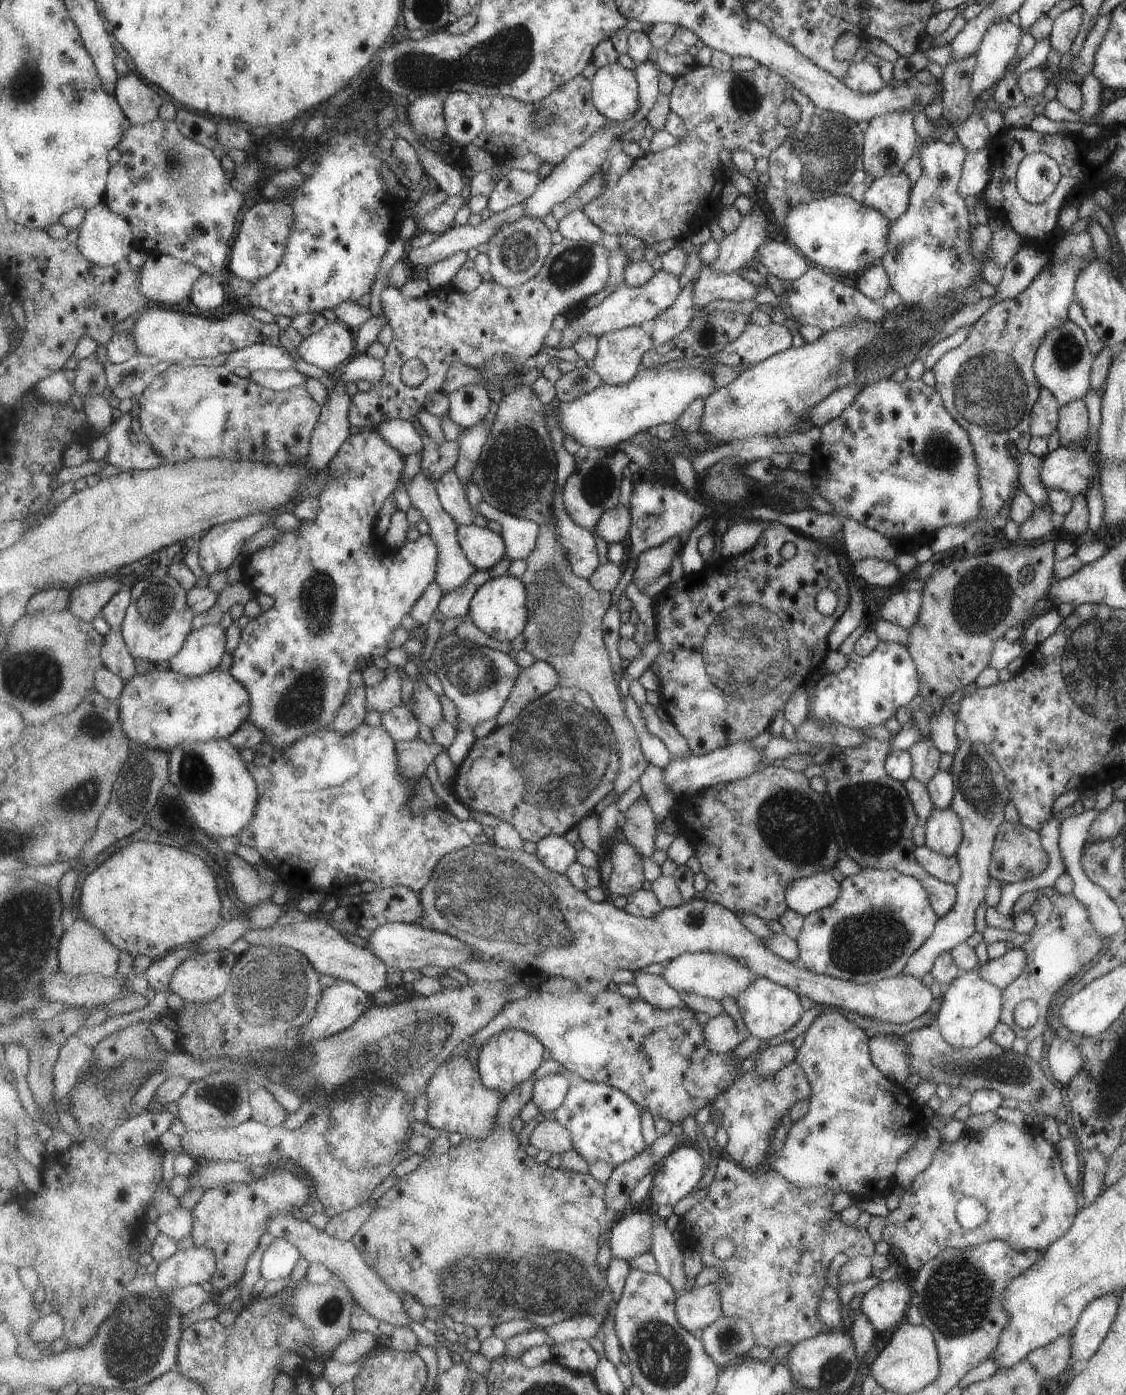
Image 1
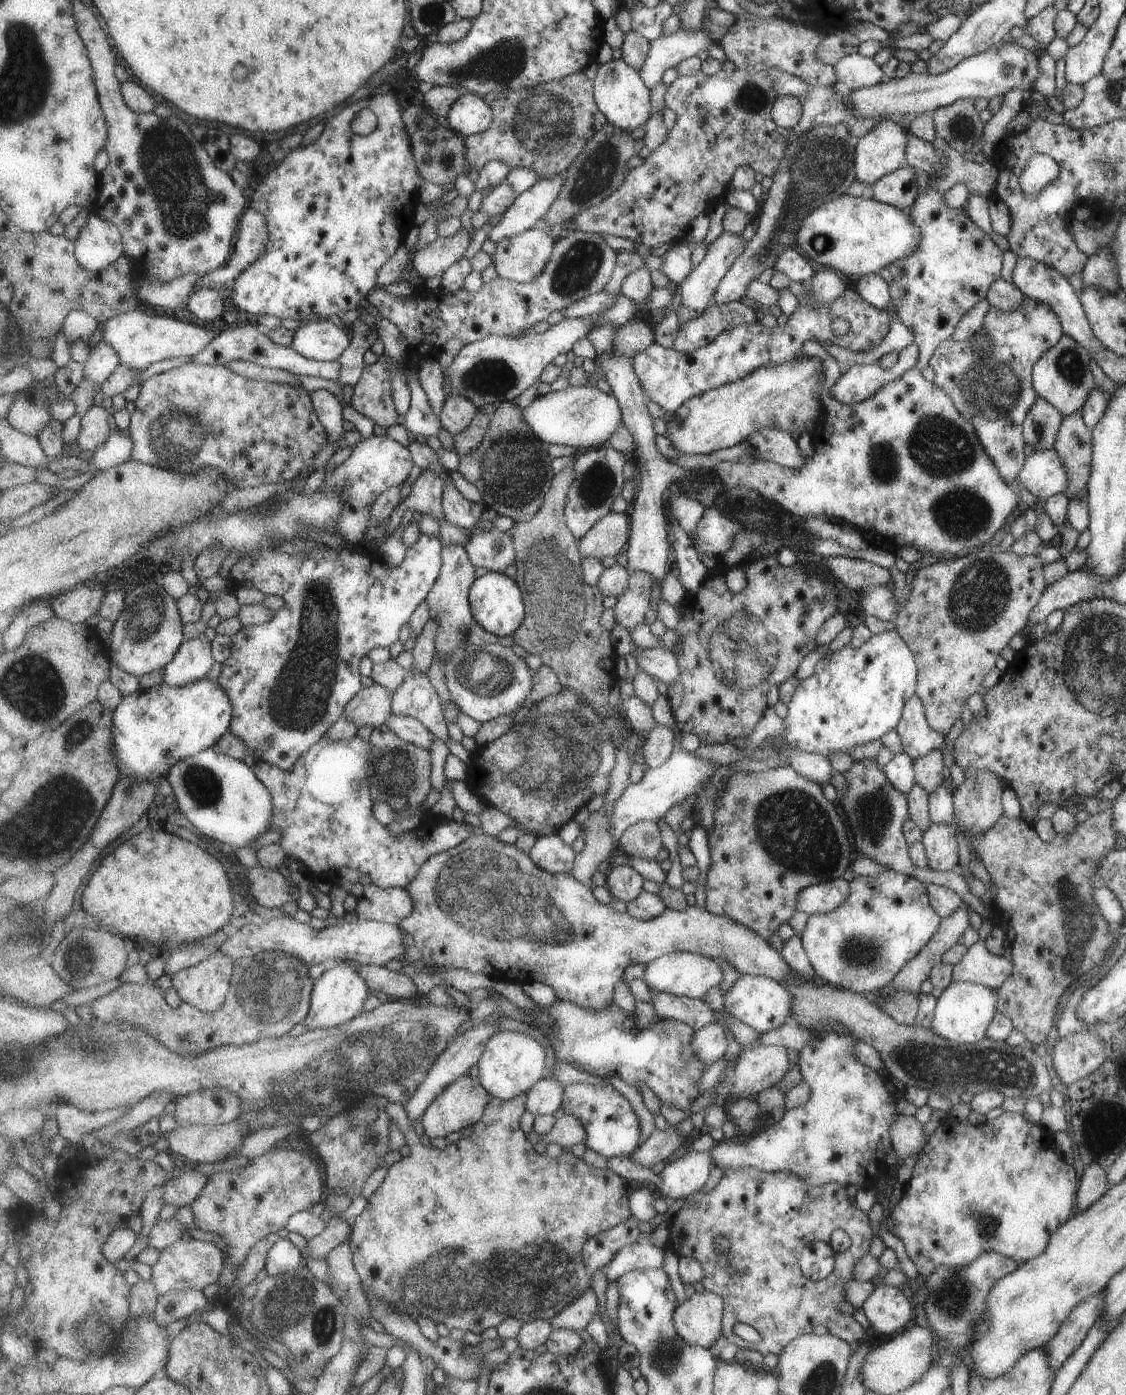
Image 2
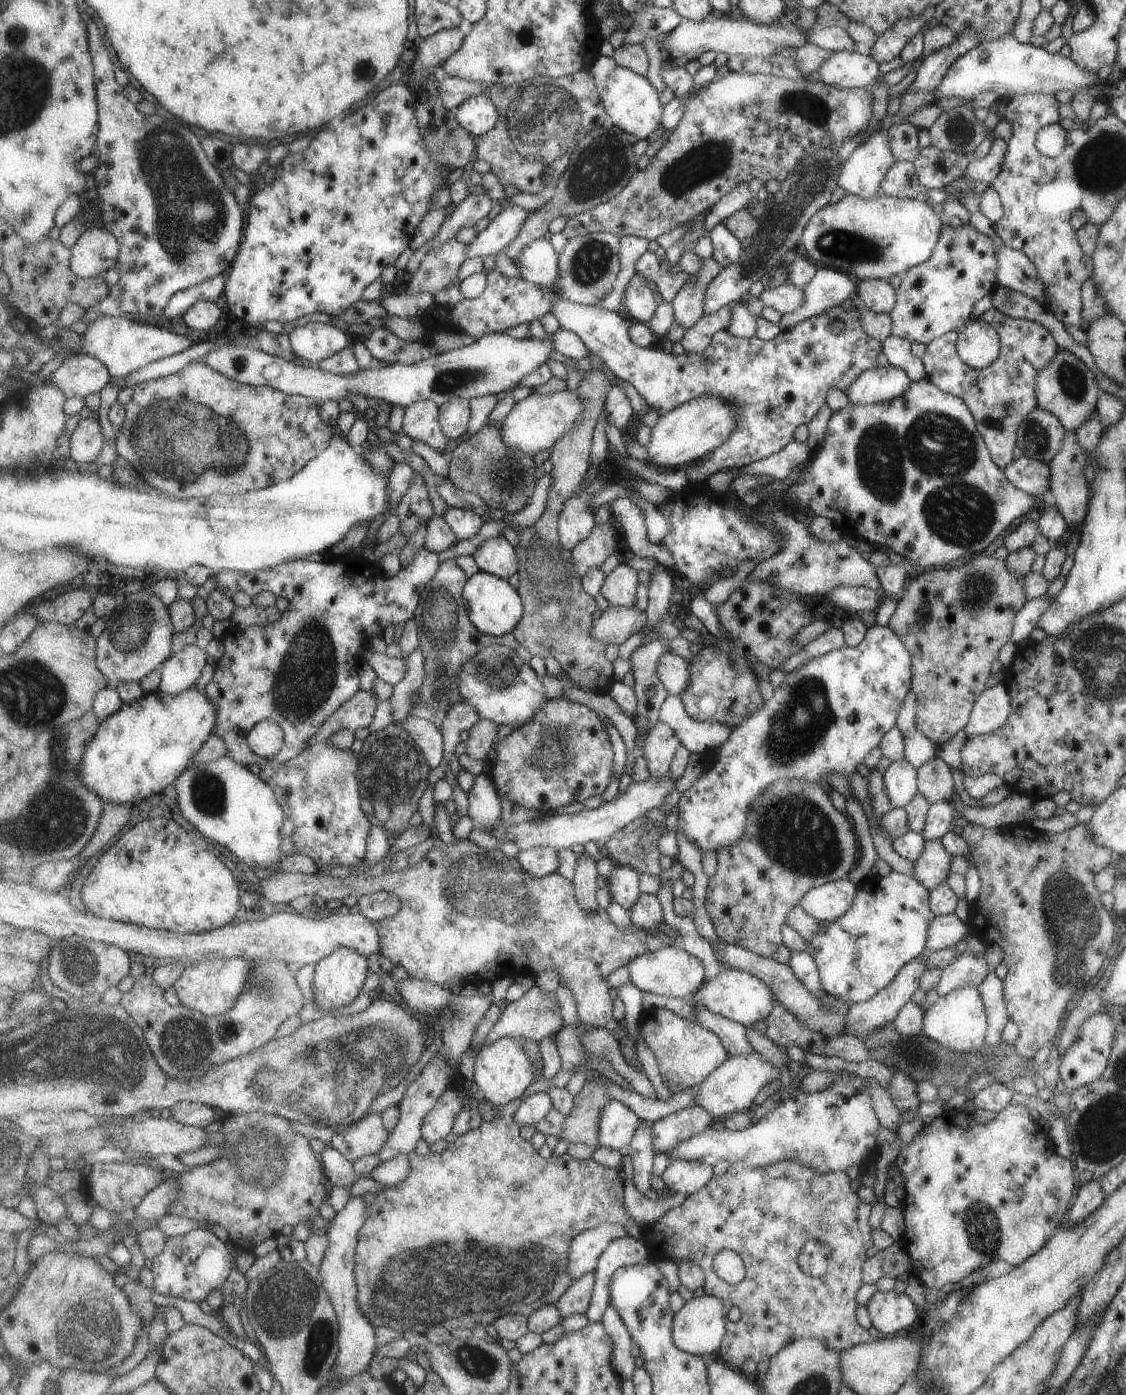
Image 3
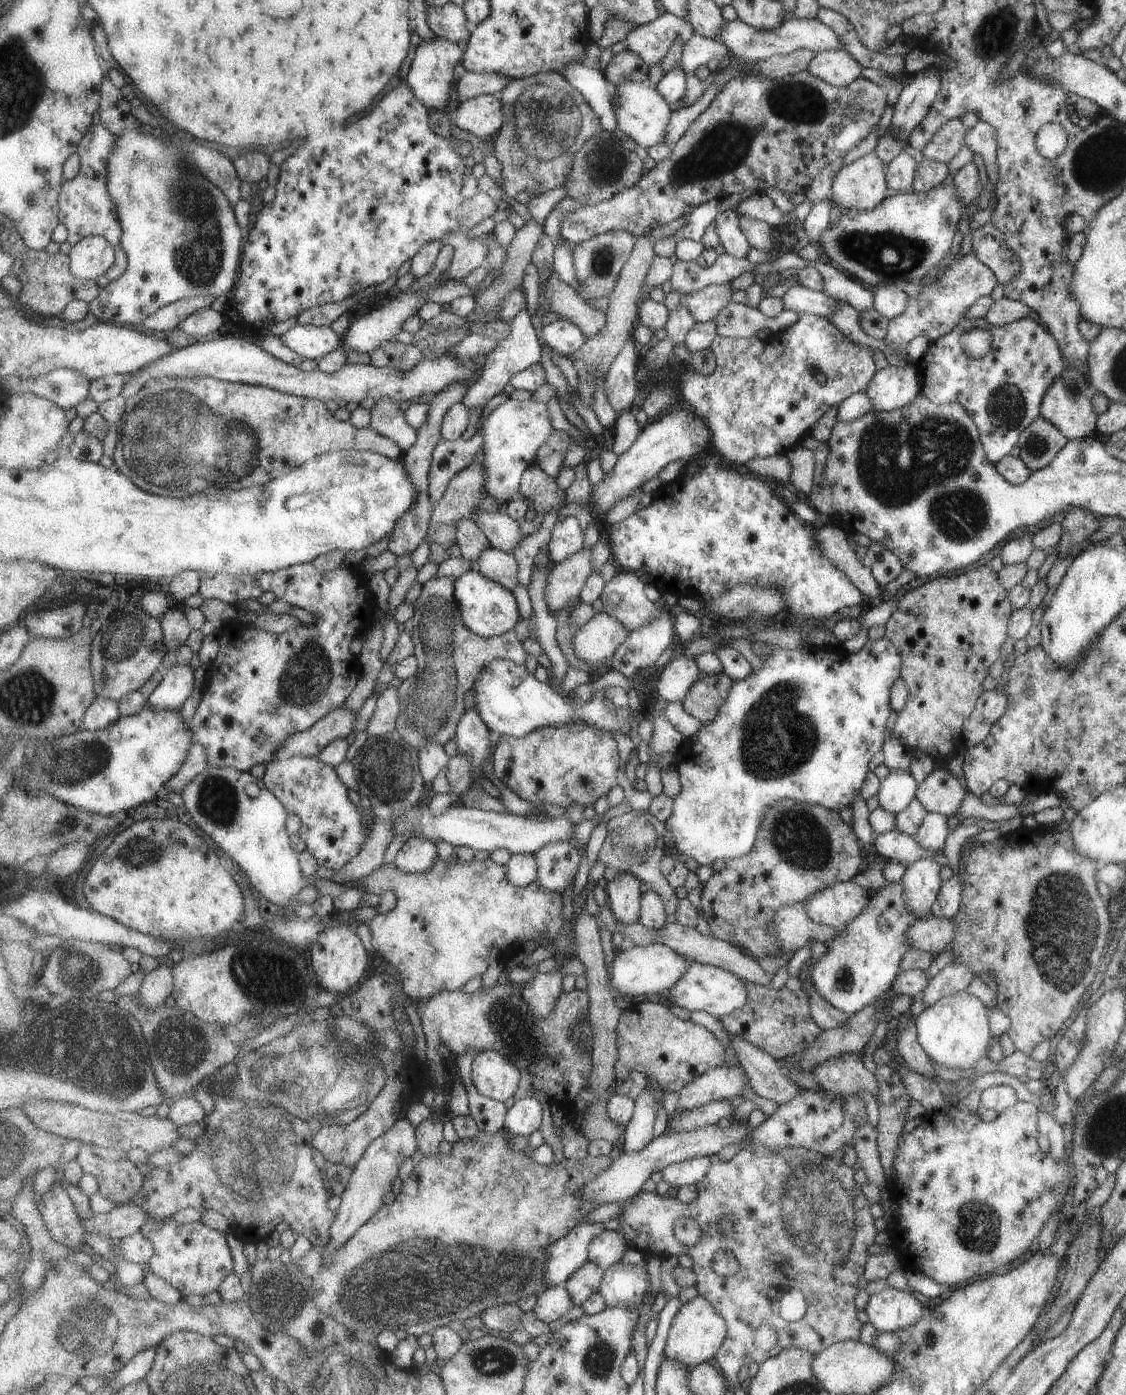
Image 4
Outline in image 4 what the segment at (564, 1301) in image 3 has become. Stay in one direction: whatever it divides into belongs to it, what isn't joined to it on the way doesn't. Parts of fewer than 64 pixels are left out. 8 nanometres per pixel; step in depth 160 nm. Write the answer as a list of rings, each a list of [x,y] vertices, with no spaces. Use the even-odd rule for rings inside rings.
[[[589,1260],[568,1278],[563,1285],[571,1293],[575,1305],[580,1306],[593,1292],[600,1290],[605,1271]]]

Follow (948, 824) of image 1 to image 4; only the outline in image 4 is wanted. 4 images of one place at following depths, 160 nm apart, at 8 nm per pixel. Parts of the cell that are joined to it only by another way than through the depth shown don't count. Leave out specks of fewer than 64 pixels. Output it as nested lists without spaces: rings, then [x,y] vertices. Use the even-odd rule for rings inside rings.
[[[921,856],[906,865],[900,881],[907,908],[917,919],[929,916],[930,906],[938,896],[937,888],[942,884],[939,880],[939,864],[935,859]]]

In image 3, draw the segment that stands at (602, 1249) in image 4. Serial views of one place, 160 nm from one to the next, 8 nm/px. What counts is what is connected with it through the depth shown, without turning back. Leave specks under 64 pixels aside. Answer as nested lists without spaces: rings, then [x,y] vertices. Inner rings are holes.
[[[623,1237],[612,1240],[599,1257],[595,1269],[596,1285],[592,1294],[590,1309],[585,1314],[588,1322],[601,1323],[605,1311],[612,1305],[611,1281],[618,1268],[635,1266],[651,1258],[650,1248],[646,1242],[633,1237]]]

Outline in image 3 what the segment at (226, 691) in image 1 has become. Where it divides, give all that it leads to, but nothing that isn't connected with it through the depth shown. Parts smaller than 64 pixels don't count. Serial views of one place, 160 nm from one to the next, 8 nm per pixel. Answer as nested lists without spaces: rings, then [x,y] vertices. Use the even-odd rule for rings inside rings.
[[[196,687],[181,694],[170,695],[155,690],[141,700],[126,702],[115,714],[102,722],[99,732],[86,748],[80,765],[83,782],[105,801],[125,804],[149,798],[165,790],[169,784],[176,784],[180,774],[193,762],[194,756],[213,736],[218,724],[218,706],[208,697],[206,691]]]

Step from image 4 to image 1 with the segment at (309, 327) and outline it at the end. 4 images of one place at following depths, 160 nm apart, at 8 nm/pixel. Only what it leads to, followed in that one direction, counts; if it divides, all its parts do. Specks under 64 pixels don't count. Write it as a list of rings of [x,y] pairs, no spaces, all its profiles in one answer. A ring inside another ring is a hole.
[[[341,321],[328,323],[299,344],[301,358],[331,373],[355,356],[355,333]]]

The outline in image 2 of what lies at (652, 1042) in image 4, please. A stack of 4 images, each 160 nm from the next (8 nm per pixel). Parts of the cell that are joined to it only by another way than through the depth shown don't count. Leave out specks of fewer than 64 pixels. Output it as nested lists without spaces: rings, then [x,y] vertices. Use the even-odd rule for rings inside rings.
[[[718,1021],[710,1022],[696,1031],[692,1043],[698,1057],[706,1062],[706,1068],[727,1054],[727,1046],[729,1046],[727,1032]]]

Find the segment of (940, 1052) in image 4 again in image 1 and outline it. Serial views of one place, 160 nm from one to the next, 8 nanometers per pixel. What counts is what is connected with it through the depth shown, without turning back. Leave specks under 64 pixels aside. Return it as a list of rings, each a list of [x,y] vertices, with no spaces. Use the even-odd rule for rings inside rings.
[[[977,968],[959,973],[943,987],[934,1025],[954,1049],[970,1049],[989,1036],[1001,1014],[1001,989],[983,980]]]

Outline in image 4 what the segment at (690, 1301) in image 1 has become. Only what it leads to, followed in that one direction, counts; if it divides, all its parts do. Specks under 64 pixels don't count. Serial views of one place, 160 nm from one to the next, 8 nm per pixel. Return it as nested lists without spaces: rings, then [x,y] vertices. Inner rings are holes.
[[[700,1294],[695,1300],[682,1305],[674,1316],[668,1332],[664,1356],[667,1356],[667,1359],[684,1362],[691,1370],[711,1358],[715,1359],[715,1355],[722,1348],[723,1341],[726,1340],[727,1333],[726,1318],[708,1298]]]

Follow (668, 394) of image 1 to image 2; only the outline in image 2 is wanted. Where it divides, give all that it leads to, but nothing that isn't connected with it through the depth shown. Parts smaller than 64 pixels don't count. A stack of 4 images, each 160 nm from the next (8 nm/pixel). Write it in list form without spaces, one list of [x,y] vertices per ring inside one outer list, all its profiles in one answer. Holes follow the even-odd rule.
[[[594,385],[567,386],[562,391],[540,395],[524,409],[525,420],[545,444],[563,444],[579,450],[602,447],[624,424],[624,414],[619,399],[613,392],[603,392]]]

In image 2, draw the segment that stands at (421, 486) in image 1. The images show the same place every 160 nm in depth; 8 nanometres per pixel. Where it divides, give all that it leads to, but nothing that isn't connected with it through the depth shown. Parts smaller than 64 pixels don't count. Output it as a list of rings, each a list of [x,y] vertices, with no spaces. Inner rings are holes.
[[[449,545],[444,547],[442,552],[442,569],[438,581],[433,585],[427,602],[433,616],[440,620],[438,636],[436,638],[439,656],[449,656],[457,647],[477,645],[503,645],[504,647],[515,646],[516,640],[513,636],[498,637],[487,632],[472,613],[470,603],[470,590],[473,583],[478,579],[475,576],[476,566],[472,563],[471,557],[465,545]]]

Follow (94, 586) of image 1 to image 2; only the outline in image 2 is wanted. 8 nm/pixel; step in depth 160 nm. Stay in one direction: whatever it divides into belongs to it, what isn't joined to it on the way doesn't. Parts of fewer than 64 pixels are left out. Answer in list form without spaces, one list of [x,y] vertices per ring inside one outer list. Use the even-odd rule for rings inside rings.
[[[81,585],[48,600],[53,607],[54,614],[59,618],[72,623],[83,623],[99,612],[105,598],[103,592],[107,594],[103,588]]]

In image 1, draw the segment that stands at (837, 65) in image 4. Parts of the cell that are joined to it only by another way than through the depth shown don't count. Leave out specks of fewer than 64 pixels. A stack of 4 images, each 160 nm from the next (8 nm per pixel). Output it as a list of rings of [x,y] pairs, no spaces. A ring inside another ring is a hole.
[[[865,60],[861,62],[850,61],[842,83],[854,92],[861,94],[871,94],[883,88],[883,80],[879,76],[879,72],[875,66],[869,64]]]

